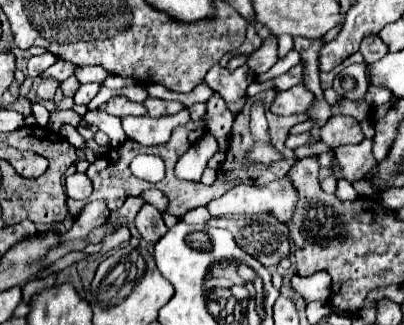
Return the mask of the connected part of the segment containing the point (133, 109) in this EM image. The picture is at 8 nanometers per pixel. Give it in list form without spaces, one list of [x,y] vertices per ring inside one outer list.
[[[125,96],[111,98],[109,102],[101,104],[101,110],[107,114],[113,114],[113,116],[119,116],[119,118],[123,118],[123,116],[145,116],[147,114],[147,108],[143,104],[131,102]]]

